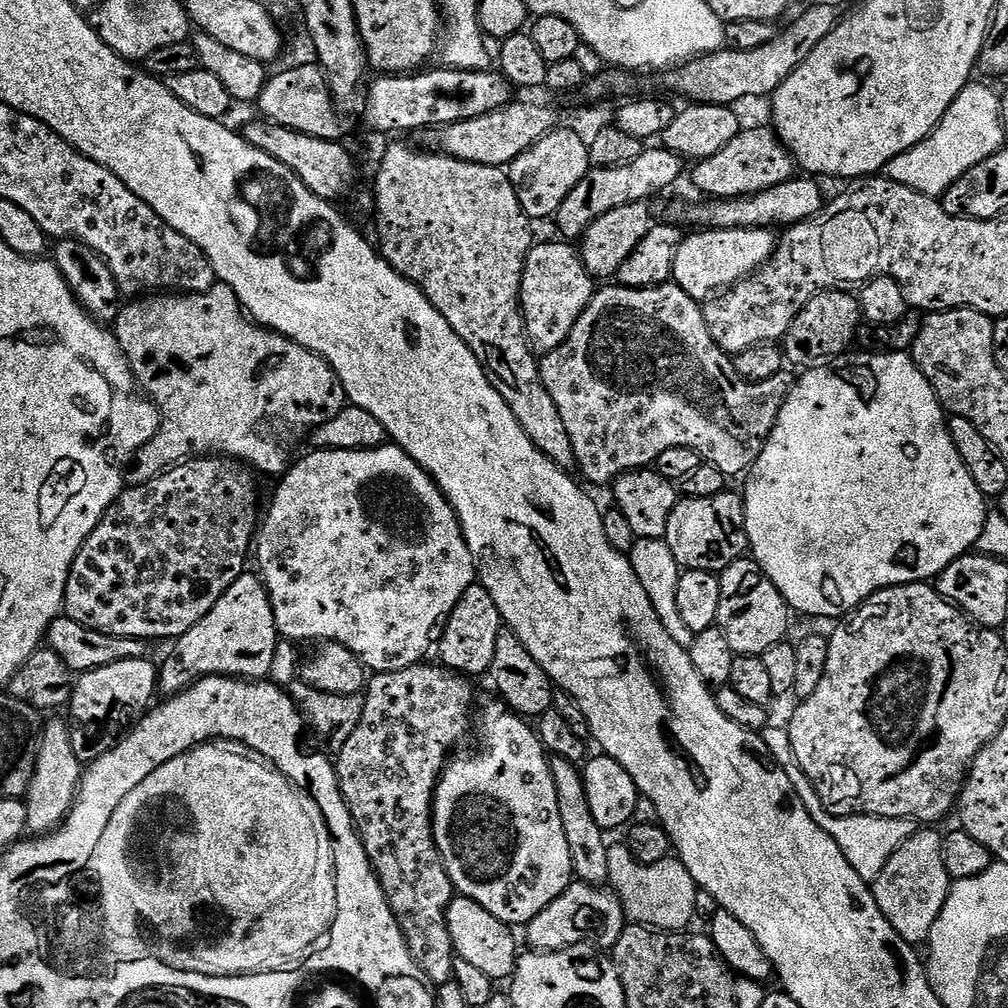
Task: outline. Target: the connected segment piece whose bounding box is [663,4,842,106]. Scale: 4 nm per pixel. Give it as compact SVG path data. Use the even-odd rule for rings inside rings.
M816 4L808 8L789 28L781 27L777 35L758 50L721 50L708 56L698 56L694 60L677 64L663 73L664 84L672 92L685 96L685 101L698 104L735 105L735 100L752 100L755 96L771 97L772 93L786 82L790 74L810 53L830 34L842 19L832 4Z

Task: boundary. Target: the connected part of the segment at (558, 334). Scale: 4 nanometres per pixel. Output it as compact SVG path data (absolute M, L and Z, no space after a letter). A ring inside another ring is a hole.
M533 243L524 261L522 286L520 287L520 310L524 313L524 327L532 351L543 354L562 346L574 330L574 322L586 310L594 295L594 277L584 268L579 251L571 243Z

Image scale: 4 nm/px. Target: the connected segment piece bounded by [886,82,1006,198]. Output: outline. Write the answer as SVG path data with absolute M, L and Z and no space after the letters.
M969 82L960 91L950 110L946 110L936 129L922 143L898 154L898 158L888 163L886 175L889 180L940 198L954 182L958 182L958 178L962 178L962 174L966 174L966 170L978 166L978 162L986 162L986 158L1005 147L1006 126L1000 117L1000 96L994 89L976 83Z

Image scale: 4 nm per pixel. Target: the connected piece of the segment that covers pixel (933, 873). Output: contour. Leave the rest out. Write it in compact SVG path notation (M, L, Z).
M917 830L886 862L882 874L874 881L872 893L890 926L898 930L898 934L907 944L920 946L925 943L938 918L942 914L942 906L946 906L946 898L950 887L950 877L946 870L946 862L942 862L942 846L944 836L936 830Z

